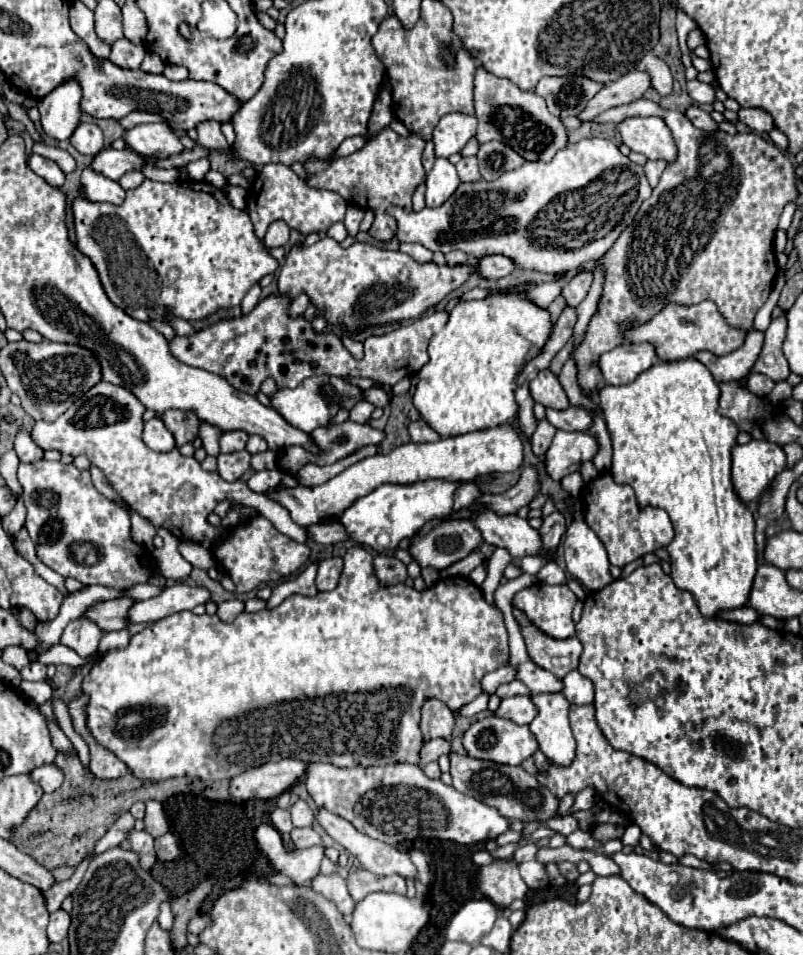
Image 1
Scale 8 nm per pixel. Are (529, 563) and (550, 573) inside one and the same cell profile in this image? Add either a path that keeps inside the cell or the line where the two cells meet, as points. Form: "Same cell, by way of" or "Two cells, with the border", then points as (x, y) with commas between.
Two cells, with the border (536, 576), (540, 572), (540, 569), (542, 569), (542, 567), (550, 559)

